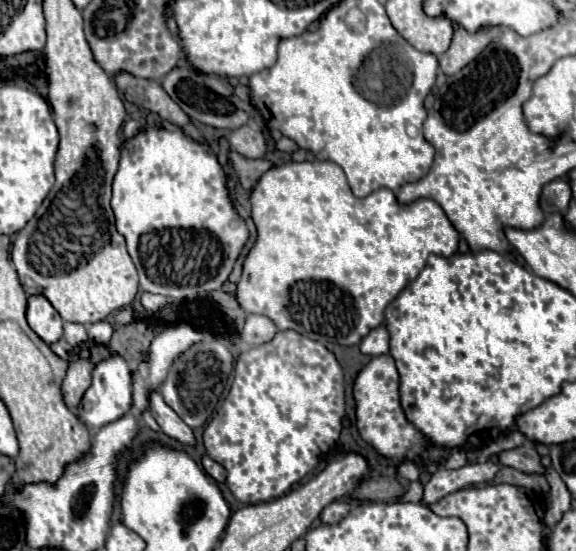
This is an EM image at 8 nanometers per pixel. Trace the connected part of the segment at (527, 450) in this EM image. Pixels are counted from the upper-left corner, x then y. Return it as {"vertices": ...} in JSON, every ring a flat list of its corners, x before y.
{"vertices":[[526,442,518,448,512,448,512,450,504,450,498,454,500,462,504,466,510,466,510,468,516,468,520,472,526,472,526,474,544,474,544,468,540,464,540,456,536,452,536,448]]}

